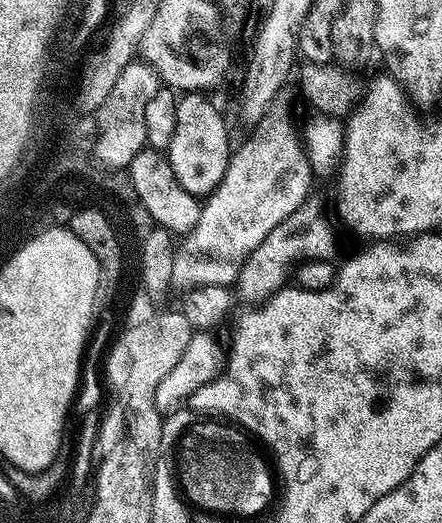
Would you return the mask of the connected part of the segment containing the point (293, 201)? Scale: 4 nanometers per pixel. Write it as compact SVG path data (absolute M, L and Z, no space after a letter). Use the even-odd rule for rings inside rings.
M274 103L273 106L265 112L265 117L259 122L256 122L252 126L253 134L242 143L241 146L232 150L229 166L227 171L223 175L223 179L219 183L219 187L215 189L213 193L210 193L208 197L204 198L201 214L199 215L199 223L193 228L192 232L184 234L182 243L180 242L179 248L176 250L173 258L173 280L180 283L182 281L185 287L192 287L195 285L223 285L226 287L232 286L237 280L239 271L243 267L243 263L251 255L251 251L255 251L255 247L259 247L259 243L263 243L263 239L267 239L267 234L275 227L279 227L279 223L283 223L283 219L287 219L287 215L291 215L299 208L304 201L310 200L311 193L309 188L312 187L313 181L315 182L315 174L313 168L309 165L309 160L305 154L305 147L302 138L299 136L299 129L293 126L293 117L289 114L289 109L282 103Z

